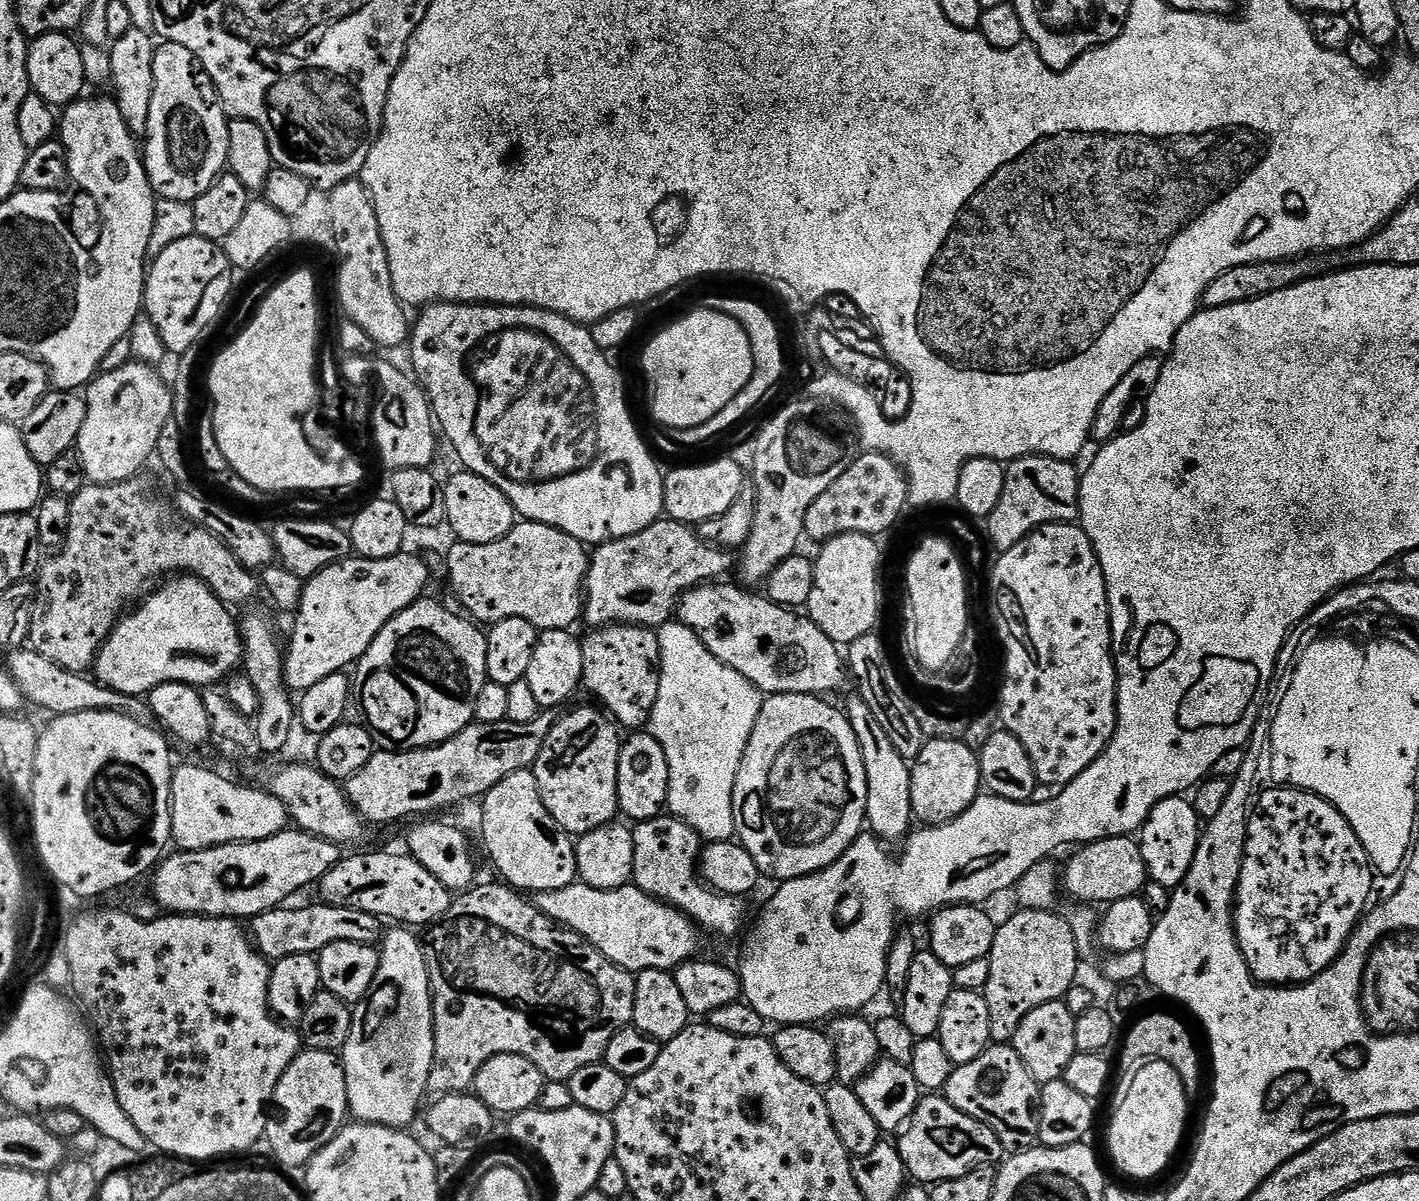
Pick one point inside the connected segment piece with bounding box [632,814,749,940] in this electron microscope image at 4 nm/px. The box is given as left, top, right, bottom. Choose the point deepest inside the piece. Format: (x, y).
(667, 851)

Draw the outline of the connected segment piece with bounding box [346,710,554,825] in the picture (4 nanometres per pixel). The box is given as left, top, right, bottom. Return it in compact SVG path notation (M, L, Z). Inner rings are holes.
M544 710L530 722L512 724L509 720L503 720L501 724L477 724L475 722L463 728L454 738L450 738L441 744L434 744L431 748L414 748L411 750L378 750L354 774L346 781L348 800L356 808L359 816L369 824L392 824L395 820L404 820L407 816L420 818L425 814L436 814L443 808L452 808L463 800L483 798L502 778L514 774L523 768L532 768L535 765L538 754L550 734L554 716L551 711Z

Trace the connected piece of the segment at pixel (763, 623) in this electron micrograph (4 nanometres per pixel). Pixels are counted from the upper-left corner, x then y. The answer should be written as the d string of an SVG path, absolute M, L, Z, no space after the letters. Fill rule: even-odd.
M705 582L680 598L679 623L685 624L726 666L738 670L761 694L793 692L820 696L836 692L846 680L842 652L826 633L807 615L774 604L767 595L755 596L747 587L735 588L728 582ZM791 648L801 648L800 669L780 672L780 659ZM841 668L841 669L840 669Z

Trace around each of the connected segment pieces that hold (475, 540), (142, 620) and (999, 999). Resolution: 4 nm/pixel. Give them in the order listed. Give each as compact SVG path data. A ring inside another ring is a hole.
M459 470L449 478L444 489L444 515L447 527L452 527L457 541L466 544L485 544L502 538L518 522L516 507L486 478L467 470Z
M176 574L165 579L143 603L121 616L120 623L96 655L95 679L127 696L144 698L166 682L201 686L231 677L244 658L244 637L240 634L238 620L228 612L231 612L229 605L219 600L197 576Z
M1025 908L1016 910L1005 924L996 929L994 946L986 957L990 962L990 978L982 989L986 1006L990 1010L990 1030L996 1042L1011 1041L1014 1030L1018 1030L1018 1022L1030 1014L1038 1006L1046 1002L1064 1000L1072 986L1077 983L1076 971L1080 968L1082 953L1076 946L1074 930L1067 919L1064 920L1056 910L1046 908Z

